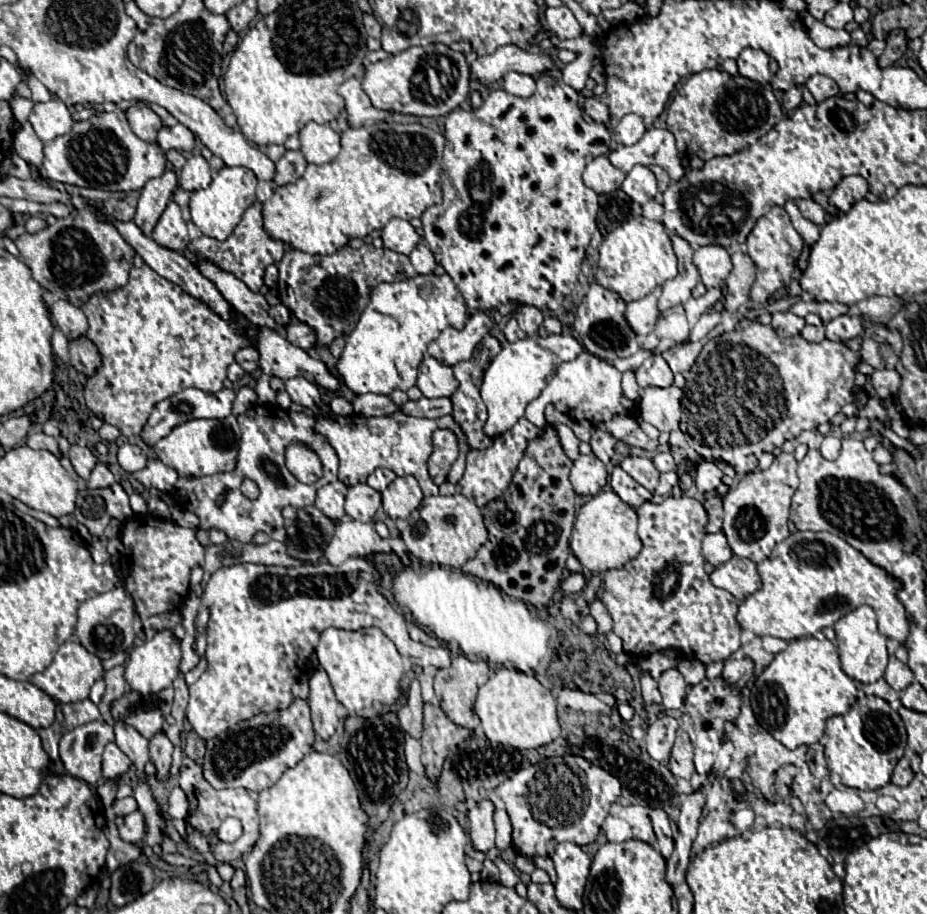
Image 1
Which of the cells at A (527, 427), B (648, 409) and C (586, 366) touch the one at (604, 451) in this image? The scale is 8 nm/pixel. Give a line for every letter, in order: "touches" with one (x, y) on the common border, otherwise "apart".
A: apart
B: apart
C: touches (607, 431)

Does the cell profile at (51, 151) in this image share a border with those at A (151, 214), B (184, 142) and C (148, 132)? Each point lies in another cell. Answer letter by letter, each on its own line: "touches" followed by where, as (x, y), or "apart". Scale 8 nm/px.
A: touches (153, 177)
B: touches (160, 147)
C: touches (135, 133)

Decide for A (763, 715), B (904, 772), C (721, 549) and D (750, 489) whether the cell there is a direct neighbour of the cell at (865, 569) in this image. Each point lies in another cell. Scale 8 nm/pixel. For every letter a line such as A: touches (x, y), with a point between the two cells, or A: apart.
A: touches (801, 636)
B: apart
C: apart
D: touches (773, 548)

